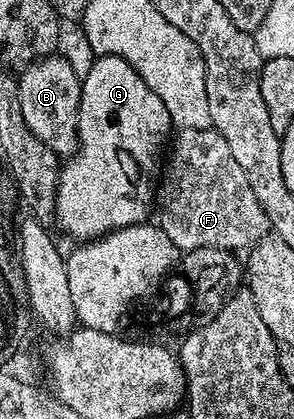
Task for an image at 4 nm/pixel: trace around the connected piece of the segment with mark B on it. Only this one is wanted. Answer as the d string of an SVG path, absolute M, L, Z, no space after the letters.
M61 54L42 56L38 60L33 60L31 64L23 69L24 73L19 73L18 79L18 100L22 102L22 118L26 118L26 126L38 138L40 142L46 142L50 150L61 158L73 156L78 143L78 110L80 109L80 86L82 83L81 73L76 73L76 68Z

